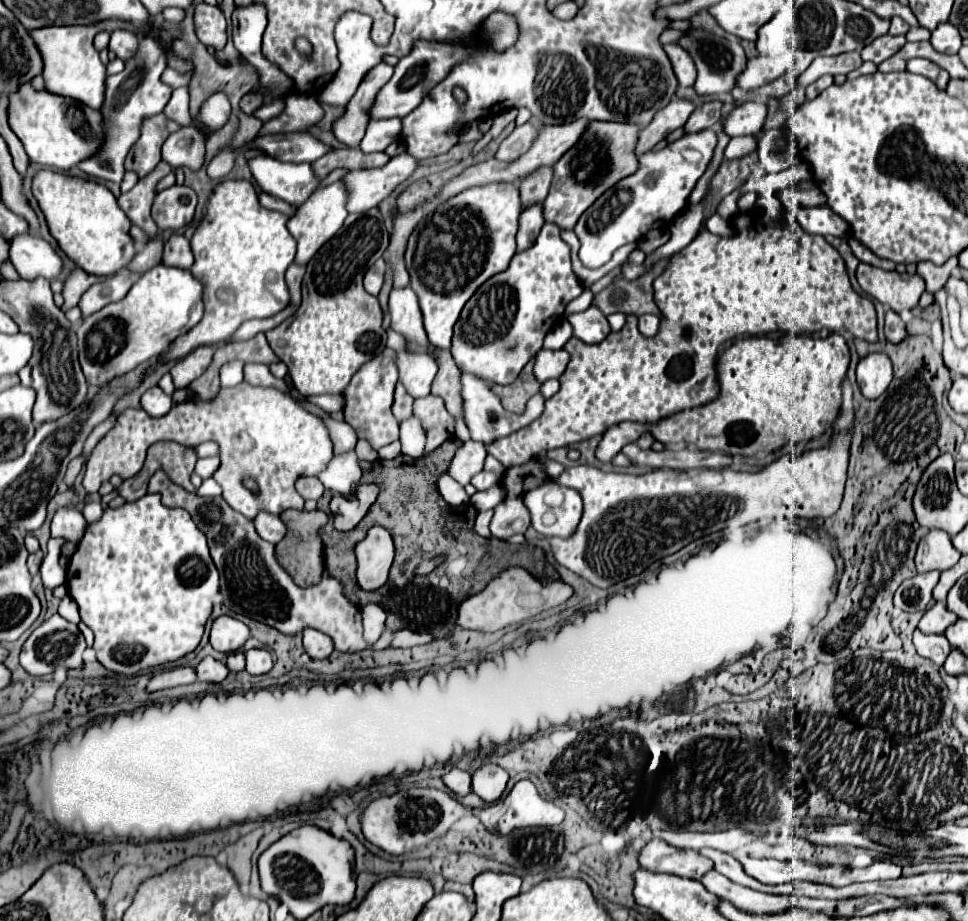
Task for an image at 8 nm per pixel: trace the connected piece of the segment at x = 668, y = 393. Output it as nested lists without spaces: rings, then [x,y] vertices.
[[[752,212],[739,213],[734,218],[733,226],[732,236],[716,236],[708,230],[702,230],[692,244],[670,258],[668,268],[654,280],[654,300],[663,317],[658,336],[644,338],[638,332],[637,317],[631,314],[627,315],[626,324],[620,332],[608,334],[600,344],[586,346],[578,338],[572,338],[566,344],[572,360],[566,372],[560,376],[560,390],[546,400],[544,414],[530,426],[494,440],[488,448],[506,470],[510,466],[526,464],[530,458],[540,456],[540,452],[570,446],[596,434],[604,434],[612,424],[656,424],[658,420],[682,410],[712,402],[720,392],[716,378],[718,348],[736,336],[758,336],[776,330],[790,334],[812,334],[828,328],[830,332],[848,330],[856,338],[878,342],[878,320],[872,300],[860,296],[852,288],[844,258],[822,236],[806,236],[792,216],[780,222],[764,224],[756,222]]]

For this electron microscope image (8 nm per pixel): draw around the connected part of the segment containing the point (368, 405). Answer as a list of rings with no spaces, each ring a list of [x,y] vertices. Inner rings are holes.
[[[386,348],[382,356],[376,356],[370,360],[370,364],[364,364],[358,374],[354,374],[354,380],[350,382],[350,388],[346,388],[344,398],[344,418],[346,422],[356,430],[358,438],[368,440],[376,450],[398,440],[398,420],[392,414],[394,404],[394,388],[398,382],[398,366],[396,356],[392,348]]]

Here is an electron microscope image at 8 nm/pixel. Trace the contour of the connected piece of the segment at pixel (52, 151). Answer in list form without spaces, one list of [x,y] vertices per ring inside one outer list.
[[[24,84],[20,92],[10,96],[10,128],[22,140],[26,154],[32,162],[54,168],[54,170],[70,170],[76,168],[82,160],[92,158],[106,140],[106,132],[102,126],[100,112],[78,104],[78,100],[62,98],[50,94],[48,90],[34,90],[30,84]]]

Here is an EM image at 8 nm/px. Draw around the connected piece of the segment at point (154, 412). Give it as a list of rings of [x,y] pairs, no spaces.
[[[158,386],[146,390],[144,396],[142,396],[142,408],[144,408],[150,416],[154,416],[154,418],[166,416],[172,406],[174,406],[172,398],[170,398],[168,394],[164,394],[164,390],[158,388]]]

